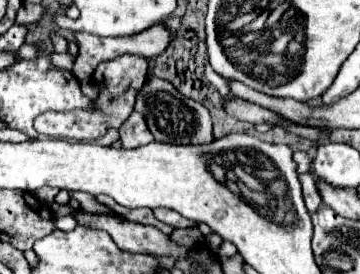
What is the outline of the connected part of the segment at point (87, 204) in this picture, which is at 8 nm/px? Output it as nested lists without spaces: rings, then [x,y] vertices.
[[[72,192],[72,197],[75,198],[81,205],[81,209],[90,213],[104,213],[104,214],[114,214],[106,206],[100,204],[95,196],[84,193],[84,192]]]

